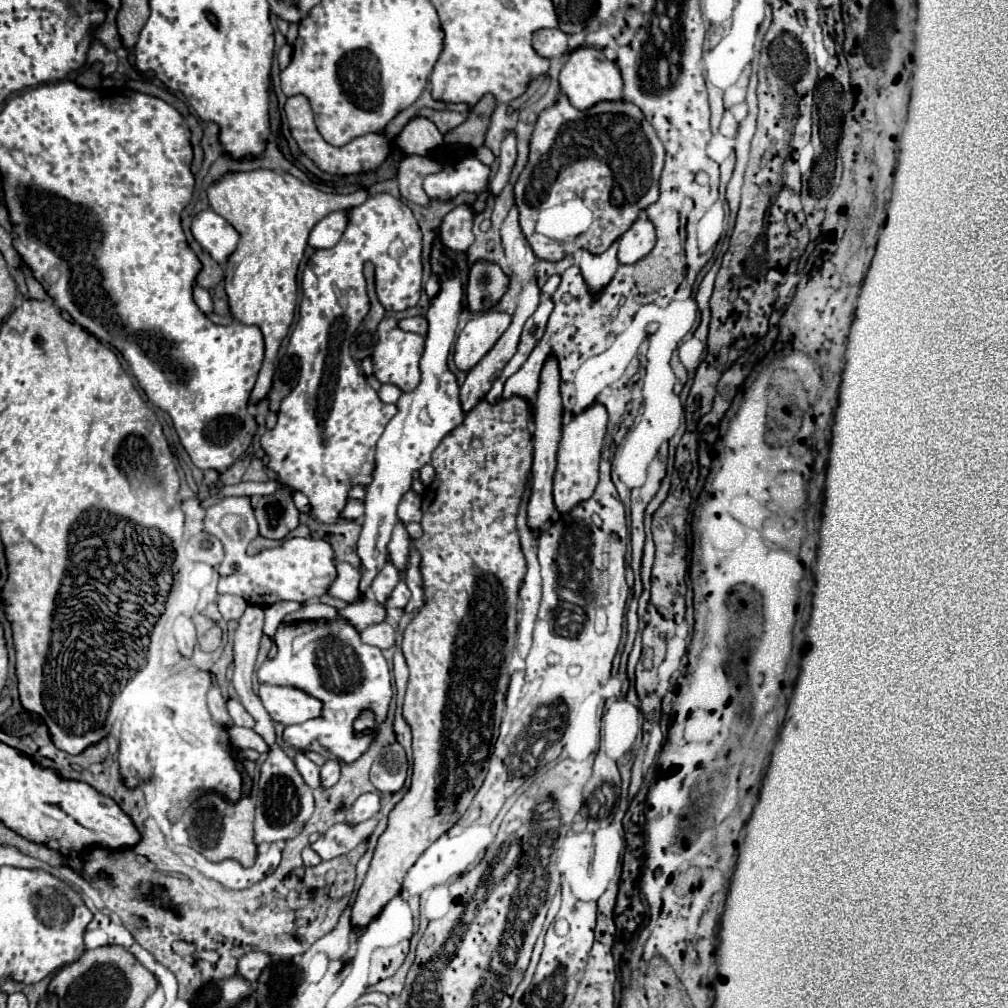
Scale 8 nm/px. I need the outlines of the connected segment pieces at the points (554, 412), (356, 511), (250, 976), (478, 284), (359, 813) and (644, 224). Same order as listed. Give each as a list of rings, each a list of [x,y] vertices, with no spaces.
[[[548,355],[544,361],[542,373],[540,373],[540,387],[536,393],[536,399],[532,403],[534,409],[534,463],[532,463],[532,497],[528,505],[528,525],[532,529],[540,529],[554,511],[552,501],[552,477],[556,469],[556,453],[558,453],[558,441],[562,431],[562,399],[560,399],[560,369],[558,359],[554,355]]]
[[[350,499],[350,501],[346,503],[346,507],[342,509],[342,513],[340,513],[340,519],[344,519],[344,521],[354,521],[354,519],[358,519],[358,517],[362,517],[362,515],[364,515],[364,503]]]
[[[252,951],[252,953],[246,953],[238,959],[238,973],[242,979],[246,979],[250,985],[256,983],[258,975],[262,973],[262,969],[268,965],[270,961],[270,955],[268,953],[262,953],[262,951]]]
[[[478,261],[468,273],[468,287],[466,287],[468,307],[476,313],[488,311],[492,305],[500,301],[506,289],[508,277],[502,273],[502,269],[494,263]]]
[[[364,793],[352,805],[352,823],[362,823],[380,811],[378,793]]]
[[[638,219],[632,223],[632,227],[618,239],[618,263],[632,265],[644,255],[652,251],[656,243],[654,227],[648,219]]]

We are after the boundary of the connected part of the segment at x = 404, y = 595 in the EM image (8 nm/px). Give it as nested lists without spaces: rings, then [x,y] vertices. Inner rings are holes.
[[[400,581],[398,585],[396,585],[396,589],[390,593],[390,597],[386,599],[386,607],[404,607],[406,603],[408,603],[408,599],[410,599],[410,589],[406,587],[406,583],[404,581]]]

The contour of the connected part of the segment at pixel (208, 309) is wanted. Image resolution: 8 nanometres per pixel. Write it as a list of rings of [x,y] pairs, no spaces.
[[[194,287],[194,301],[196,301],[196,305],[208,315],[208,313],[212,313],[212,297],[210,297],[210,293],[206,291],[206,289],[202,289],[202,287]]]

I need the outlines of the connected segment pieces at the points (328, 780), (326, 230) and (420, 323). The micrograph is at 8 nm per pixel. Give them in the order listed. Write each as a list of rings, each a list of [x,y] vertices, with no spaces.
[[[326,761],[320,769],[320,783],[324,789],[336,785],[340,779],[340,763],[338,761]]]
[[[346,211],[328,213],[310,231],[308,245],[314,247],[314,249],[330,249],[340,241],[344,229],[346,229]]]
[[[426,317],[402,319],[402,321],[400,321],[400,327],[402,327],[404,331],[412,331],[412,333],[418,333],[418,335],[426,335],[426,333],[428,333],[428,321],[426,321]]]

